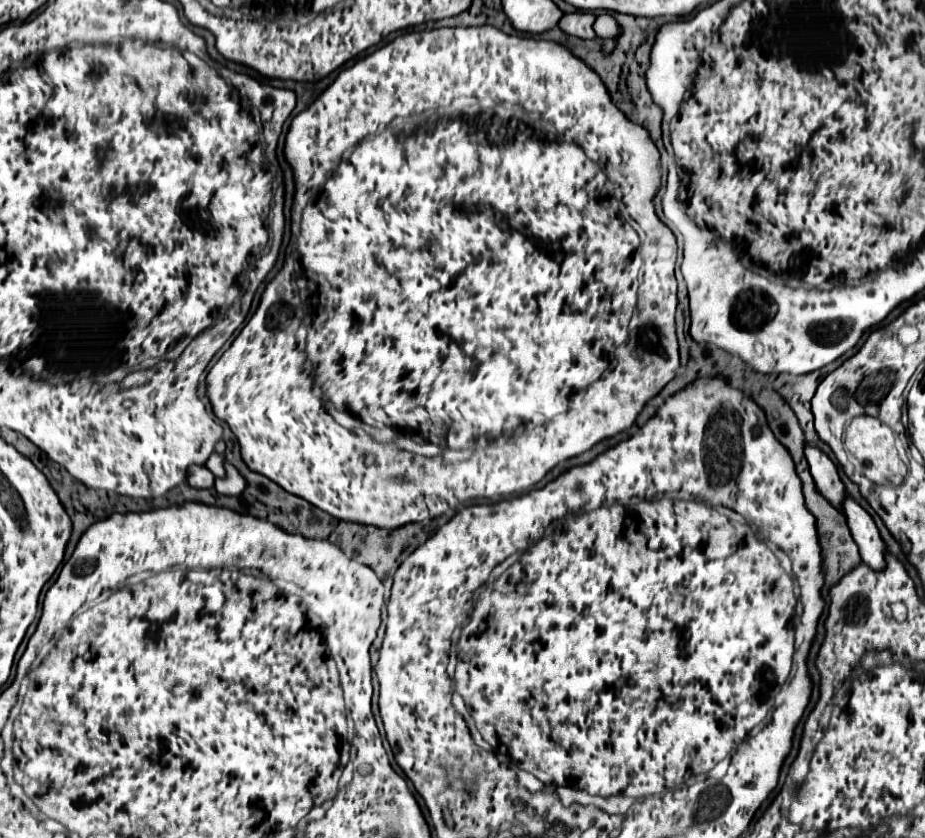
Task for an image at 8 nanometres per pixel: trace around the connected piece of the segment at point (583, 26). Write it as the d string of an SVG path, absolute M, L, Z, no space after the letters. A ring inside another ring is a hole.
M569 13L569 15L561 17L559 27L567 35L573 35L573 37L579 37L579 39L597 39L597 33L593 29L595 19L597 17L591 15L591 13Z

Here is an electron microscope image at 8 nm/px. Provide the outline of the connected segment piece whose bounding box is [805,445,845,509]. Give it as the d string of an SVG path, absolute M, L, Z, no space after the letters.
M805 445L805 457L807 457L807 463L809 463L817 489L831 505L835 505L839 509L843 503L843 497L845 497L845 485L839 477L837 465L815 445Z

